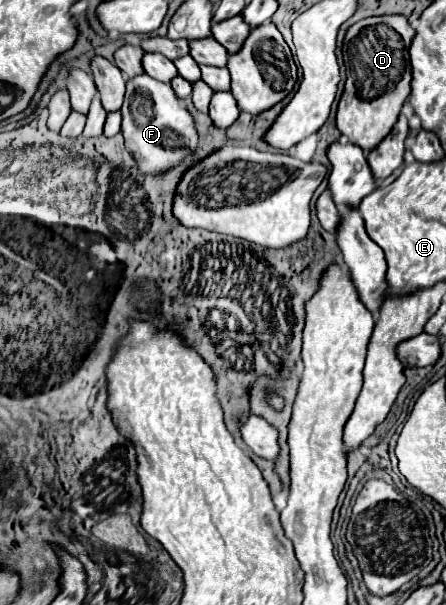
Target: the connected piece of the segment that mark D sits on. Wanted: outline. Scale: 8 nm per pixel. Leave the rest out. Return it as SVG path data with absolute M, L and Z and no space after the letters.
M373 16L353 24L343 42L347 72L345 92L337 108L337 128L351 144L357 144L365 154L377 148L397 124L403 104L411 96L411 60L409 46L413 40L413 28L405 16Z

